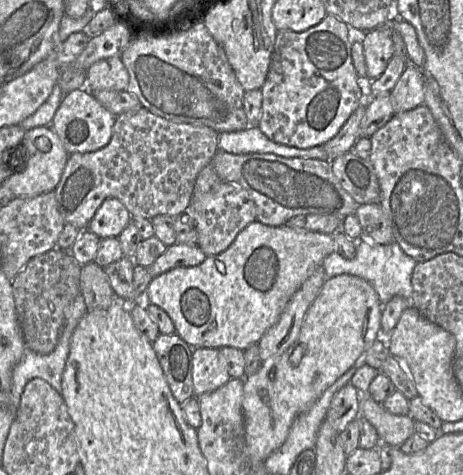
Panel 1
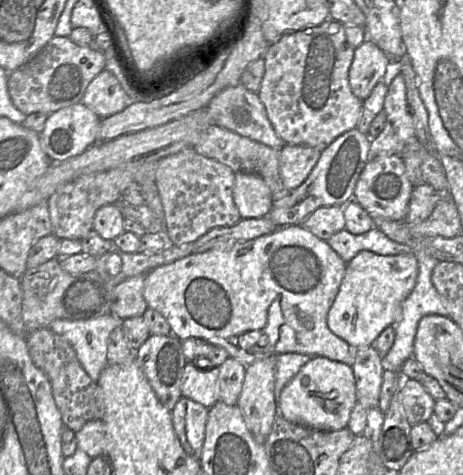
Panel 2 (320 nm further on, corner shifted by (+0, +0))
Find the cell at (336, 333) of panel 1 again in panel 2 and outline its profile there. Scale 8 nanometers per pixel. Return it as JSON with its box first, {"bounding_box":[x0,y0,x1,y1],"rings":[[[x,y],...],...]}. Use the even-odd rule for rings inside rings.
{"bounding_box":[327,252,418,348],"rings":[[[359,252],[348,264],[337,296],[327,315],[332,333],[352,348],[374,346],[382,331],[401,319],[401,304],[413,291],[418,277],[418,262],[414,254],[379,255]]]}

